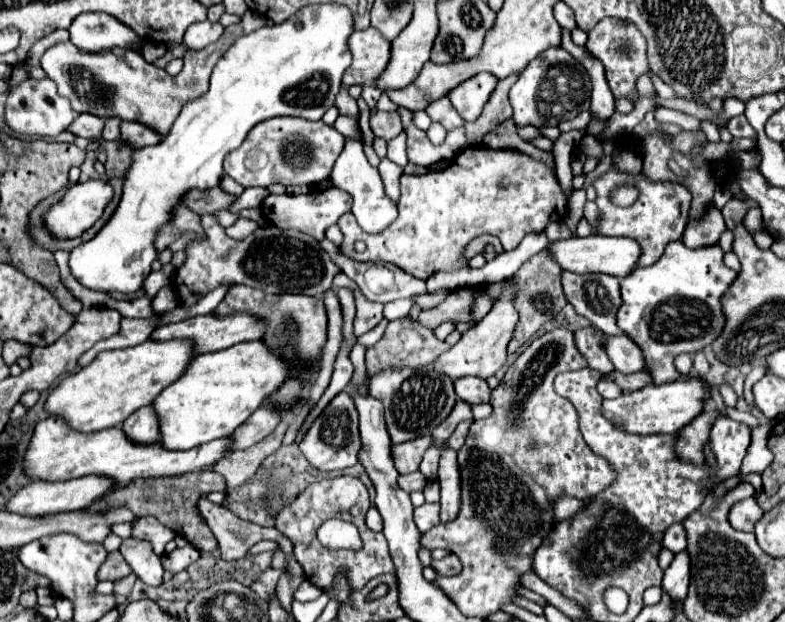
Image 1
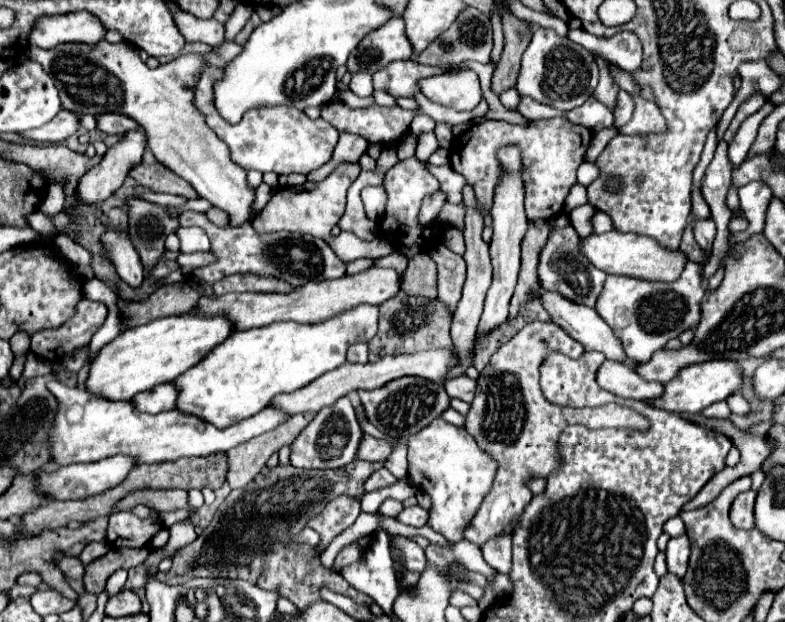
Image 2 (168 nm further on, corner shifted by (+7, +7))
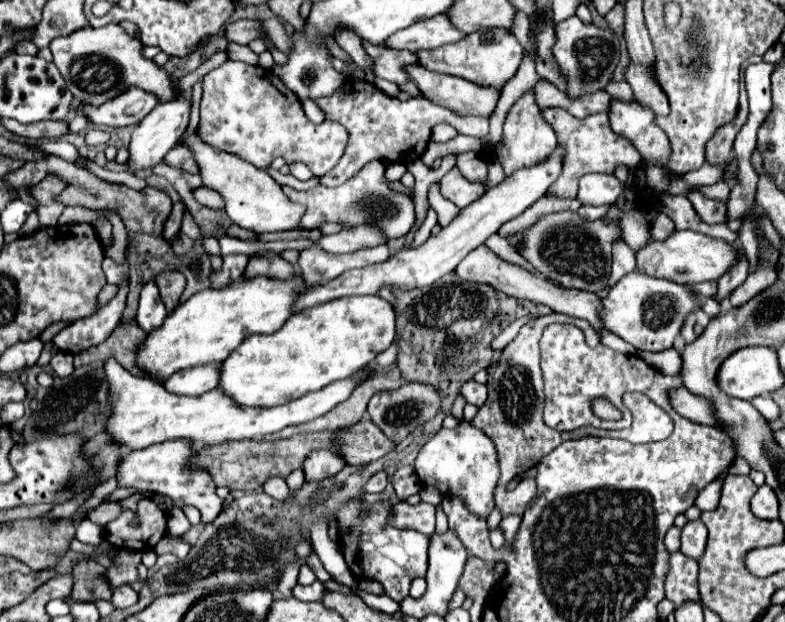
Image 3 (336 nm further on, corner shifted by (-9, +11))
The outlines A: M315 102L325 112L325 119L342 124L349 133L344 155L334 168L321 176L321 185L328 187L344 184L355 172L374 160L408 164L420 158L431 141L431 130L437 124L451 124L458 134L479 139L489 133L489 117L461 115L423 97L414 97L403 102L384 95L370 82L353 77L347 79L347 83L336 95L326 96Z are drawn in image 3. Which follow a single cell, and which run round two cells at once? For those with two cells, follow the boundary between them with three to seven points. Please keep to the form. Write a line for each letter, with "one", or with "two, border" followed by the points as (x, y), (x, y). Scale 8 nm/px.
A: one

